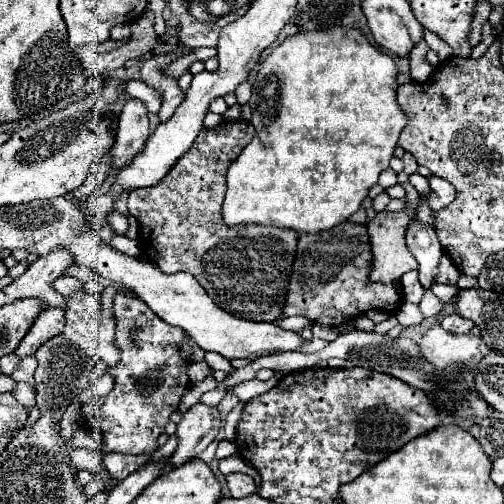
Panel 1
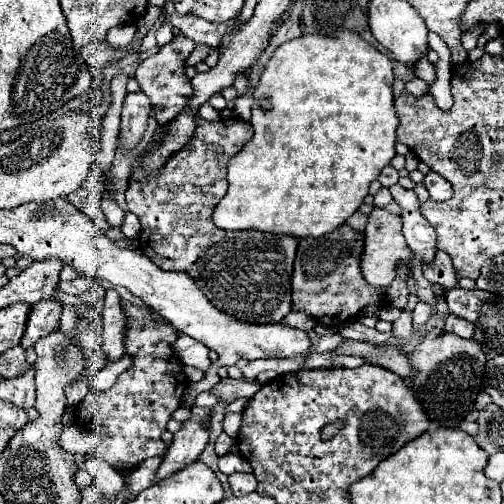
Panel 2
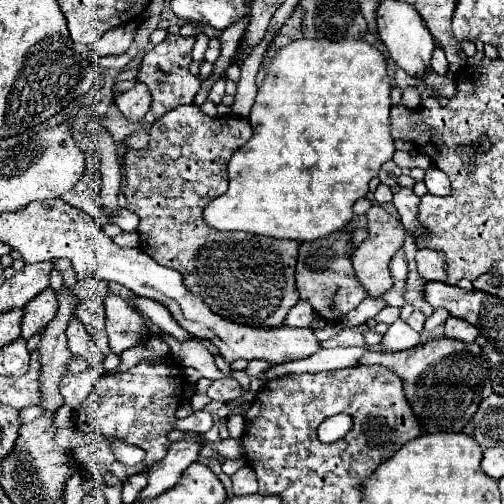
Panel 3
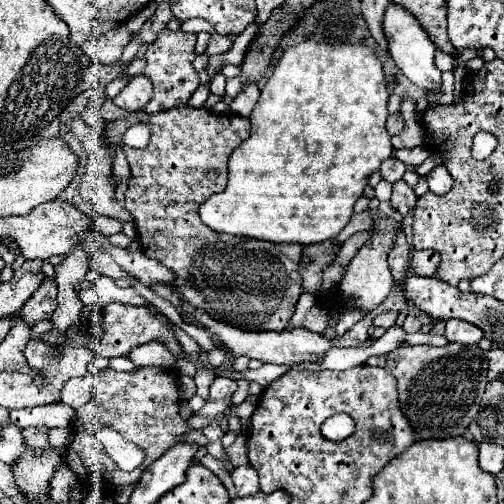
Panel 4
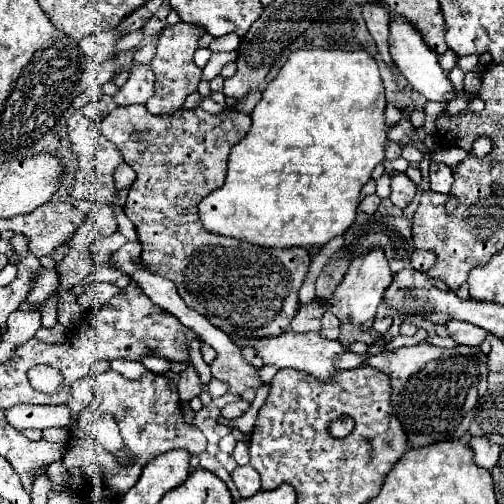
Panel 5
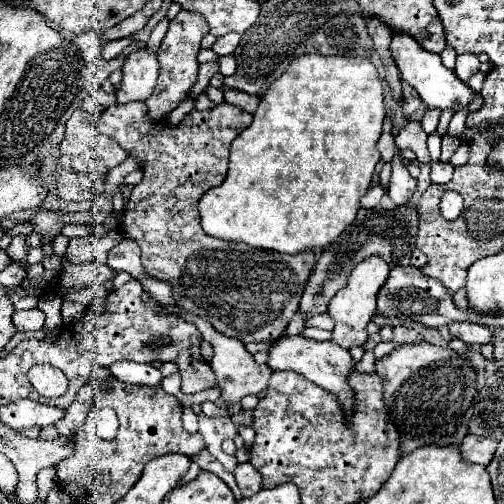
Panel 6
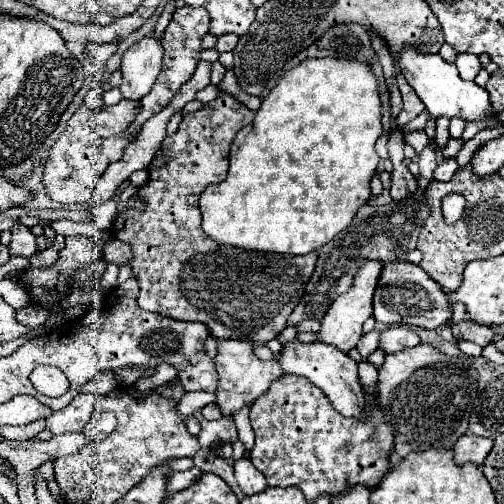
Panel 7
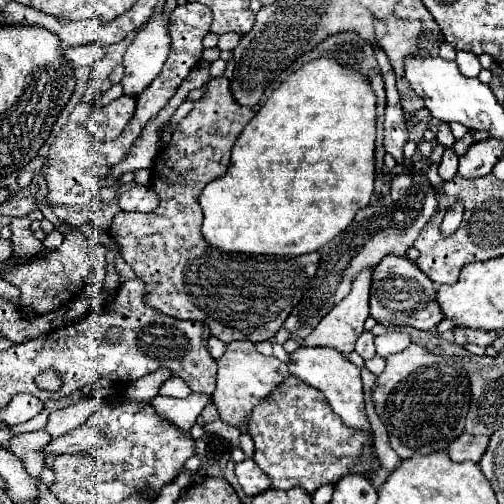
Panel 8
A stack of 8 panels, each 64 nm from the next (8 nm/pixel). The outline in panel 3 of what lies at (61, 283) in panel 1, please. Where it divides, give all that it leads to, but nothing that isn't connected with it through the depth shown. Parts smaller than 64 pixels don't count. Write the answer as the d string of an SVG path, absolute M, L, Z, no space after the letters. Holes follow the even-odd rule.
M82 278L78 280L74 286L68 286L68 290L76 296L76 298L92 298L92 296L102 296L106 298L110 294L110 290L106 288L106 282L96 280L96 278Z

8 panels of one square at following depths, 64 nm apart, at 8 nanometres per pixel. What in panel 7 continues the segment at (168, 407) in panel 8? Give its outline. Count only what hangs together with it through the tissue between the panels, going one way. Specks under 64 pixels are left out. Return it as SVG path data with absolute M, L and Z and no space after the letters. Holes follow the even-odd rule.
M186 392L180 400L178 400L178 406L176 406L176 410L178 410L178 414L180 414L180 418L182 420L186 420L188 416L192 416L196 410L200 410L200 408L204 408L206 404L210 404L210 402L214 402L216 400L216 396L210 392Z

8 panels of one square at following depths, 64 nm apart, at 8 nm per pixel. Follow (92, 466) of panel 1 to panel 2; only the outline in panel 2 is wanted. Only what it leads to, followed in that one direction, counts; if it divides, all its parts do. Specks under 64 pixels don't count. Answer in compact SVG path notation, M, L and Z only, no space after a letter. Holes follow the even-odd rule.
M76 454L74 460L76 460L76 466L80 470L88 470L94 476L96 484L104 490L104 496L108 498L108 502L122 488L124 478L108 462L104 462L102 458L94 458L90 454Z

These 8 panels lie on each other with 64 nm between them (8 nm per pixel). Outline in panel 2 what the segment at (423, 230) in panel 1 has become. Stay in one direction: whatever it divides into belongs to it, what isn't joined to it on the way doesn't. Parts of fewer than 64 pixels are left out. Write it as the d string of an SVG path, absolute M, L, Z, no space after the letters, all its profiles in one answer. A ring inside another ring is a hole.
M400 184L390 188L392 198L402 206L404 220L404 238L414 258L422 264L432 264L438 248L436 248L436 230L424 220L420 214L420 204L414 190L404 190Z

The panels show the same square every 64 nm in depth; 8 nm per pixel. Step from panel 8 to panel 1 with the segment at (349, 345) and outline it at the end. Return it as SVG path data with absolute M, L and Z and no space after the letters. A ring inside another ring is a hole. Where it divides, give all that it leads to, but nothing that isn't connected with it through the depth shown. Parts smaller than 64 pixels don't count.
M406 182L406 206L400 212L380 212L376 214L374 220L368 222L368 234L372 242L372 254L374 254L374 268L370 272L372 282L396 282L400 276L408 270L416 268L416 258L408 252L406 248L406 230L412 220L416 220L416 210L418 210L418 192Z

